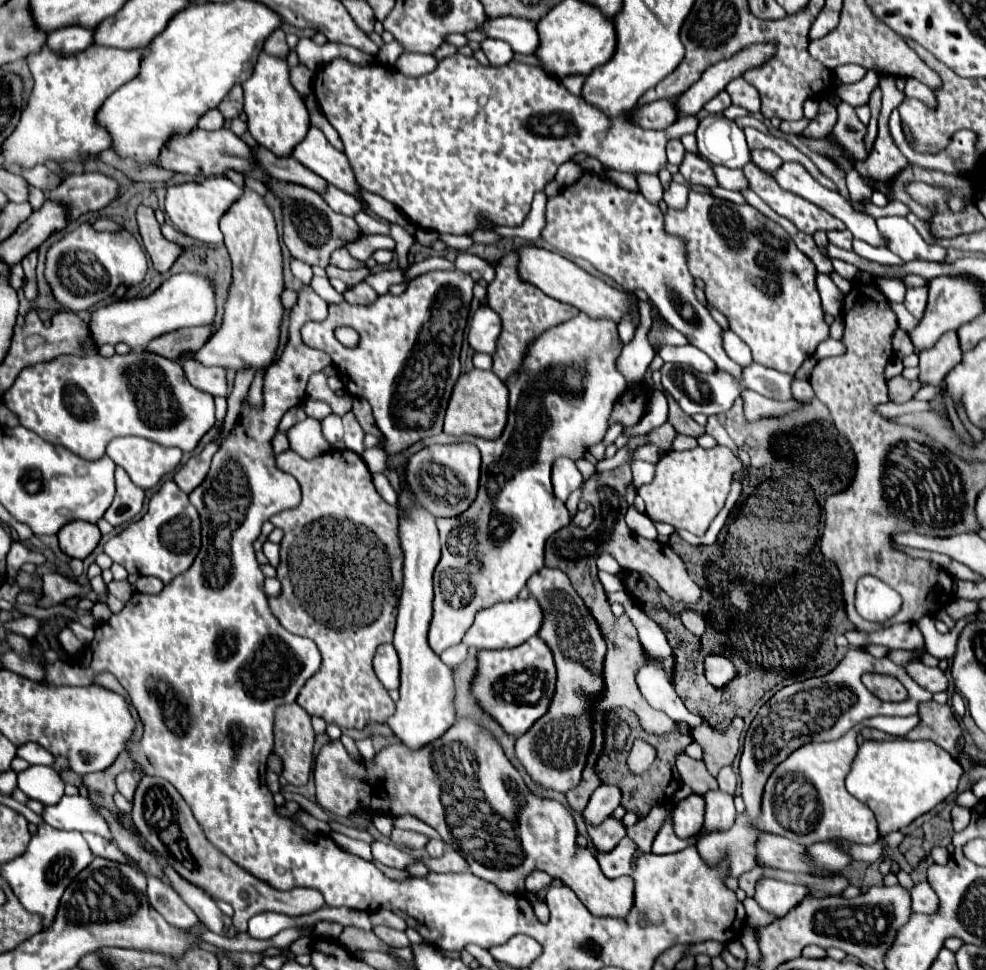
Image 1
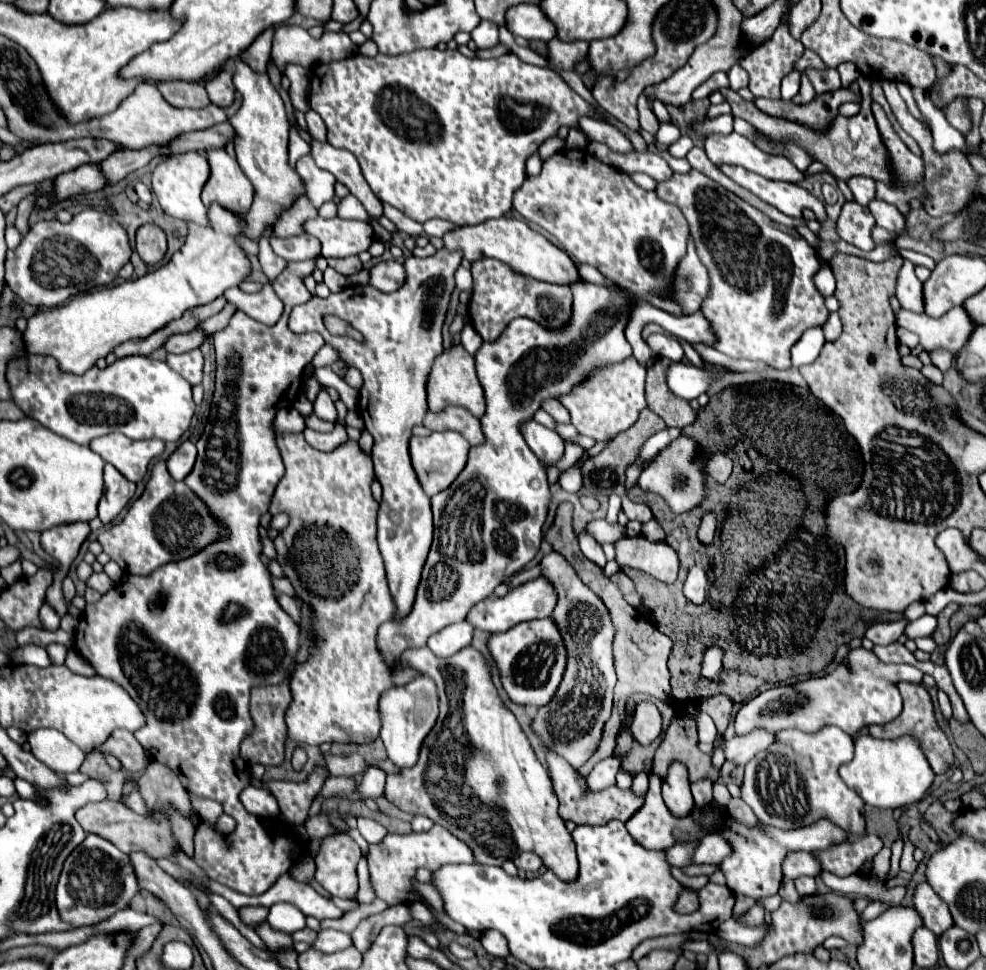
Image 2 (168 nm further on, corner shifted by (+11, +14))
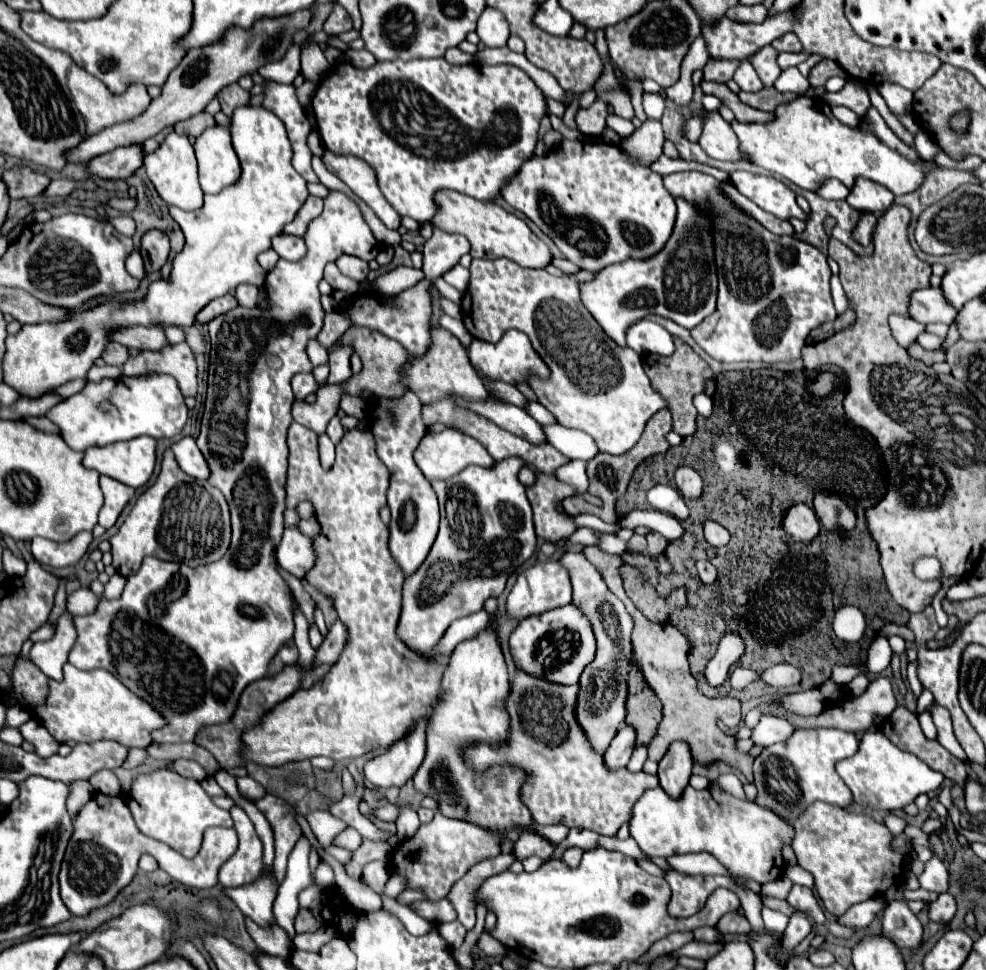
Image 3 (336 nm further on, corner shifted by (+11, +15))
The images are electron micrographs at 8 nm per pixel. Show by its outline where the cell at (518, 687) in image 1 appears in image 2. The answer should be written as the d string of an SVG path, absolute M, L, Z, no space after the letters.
M553 617L525 621L523 625L515 625L507 633L495 633L489 639L489 651L493 653L503 687L511 701L519 705L547 705L563 679L563 669L567 667L567 649L559 627Z

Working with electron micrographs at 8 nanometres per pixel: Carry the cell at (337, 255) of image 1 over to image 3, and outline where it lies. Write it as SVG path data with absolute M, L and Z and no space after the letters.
M279 234L273 238L273 250L289 262L297 262L307 254L305 240L301 236L289 236L289 234Z

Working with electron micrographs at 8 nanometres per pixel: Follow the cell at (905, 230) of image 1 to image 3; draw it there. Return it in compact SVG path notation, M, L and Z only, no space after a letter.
M857 180L855 188L851 188L849 196L845 198L849 206L855 210L865 210L865 212L883 212L891 206L893 194L883 188L881 184L875 184L871 180Z

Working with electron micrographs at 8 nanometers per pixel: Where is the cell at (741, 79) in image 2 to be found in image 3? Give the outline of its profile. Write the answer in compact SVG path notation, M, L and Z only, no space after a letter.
M743 60L739 64L739 68L735 70L733 80L739 84L741 90L747 90L747 92L759 92L763 88L763 84L761 84L755 68L751 68L751 64L747 60Z

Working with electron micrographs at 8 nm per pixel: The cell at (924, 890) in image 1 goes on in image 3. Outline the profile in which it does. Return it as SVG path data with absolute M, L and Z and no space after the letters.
M939 894L939 898L935 902L927 904L927 910L929 910L929 918L933 922L949 924L955 916L957 904L955 904L955 898L951 894Z

